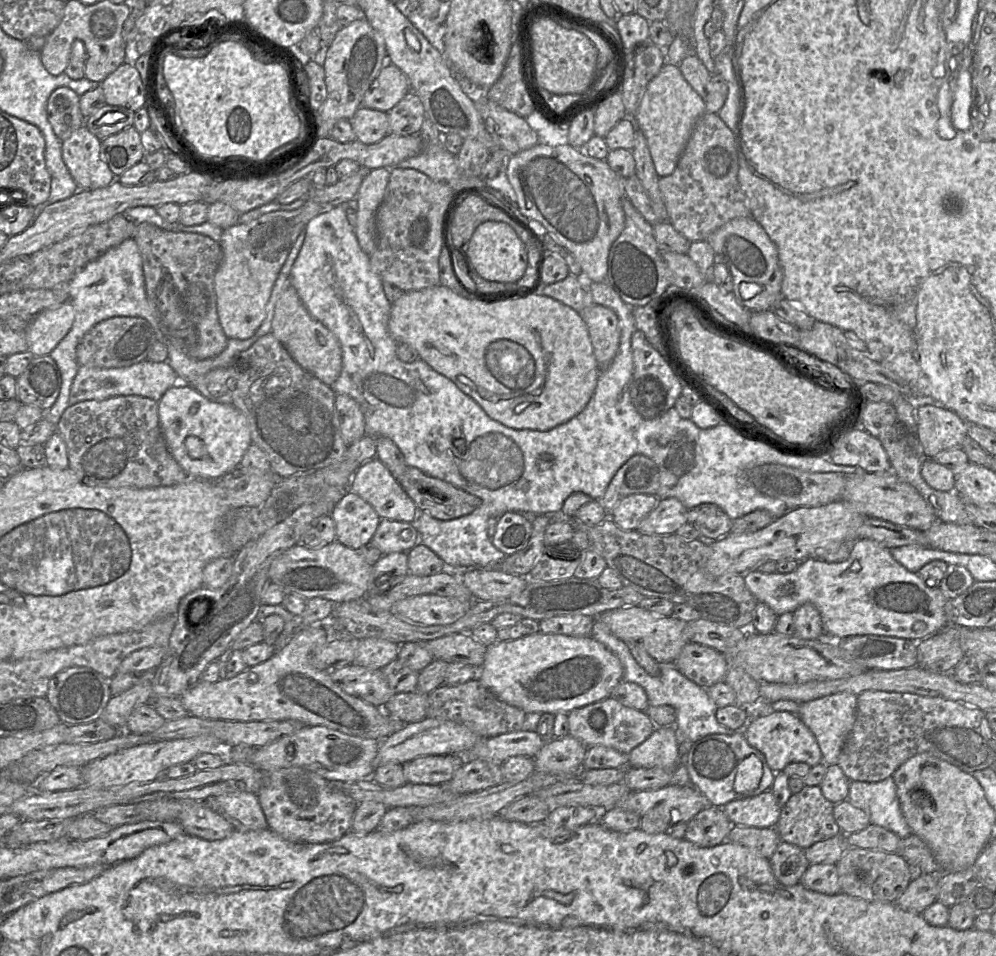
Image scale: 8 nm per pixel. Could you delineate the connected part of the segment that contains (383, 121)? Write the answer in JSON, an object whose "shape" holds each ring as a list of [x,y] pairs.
{"shape":[[[360,106],[350,119],[355,139],[364,144],[373,144],[389,132],[387,112]]]}

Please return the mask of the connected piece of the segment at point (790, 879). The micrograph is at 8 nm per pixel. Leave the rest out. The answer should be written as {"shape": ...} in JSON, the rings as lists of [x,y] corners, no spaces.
{"shape":[[[782,841],[769,861],[774,876],[779,883],[785,886],[798,884],[810,865],[805,849]]]}

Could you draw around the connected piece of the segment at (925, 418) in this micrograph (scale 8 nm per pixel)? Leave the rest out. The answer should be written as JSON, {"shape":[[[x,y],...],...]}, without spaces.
{"shape":[[[938,404],[918,405],[916,412],[916,435],[927,457],[961,447],[967,436],[968,423],[959,415]]]}

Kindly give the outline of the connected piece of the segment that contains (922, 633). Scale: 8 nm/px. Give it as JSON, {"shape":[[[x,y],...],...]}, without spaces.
{"shape":[[[858,539],[851,545],[847,560],[828,563],[816,558],[799,562],[798,567],[786,574],[766,574],[750,570],[744,575],[748,590],[758,602],[766,604],[779,616],[793,613],[805,603],[813,604],[820,612],[824,639],[842,639],[861,635],[893,636],[918,642],[948,625],[944,606],[948,600],[939,587],[928,587],[917,573],[899,564],[891,555],[890,549],[868,539]]]}

